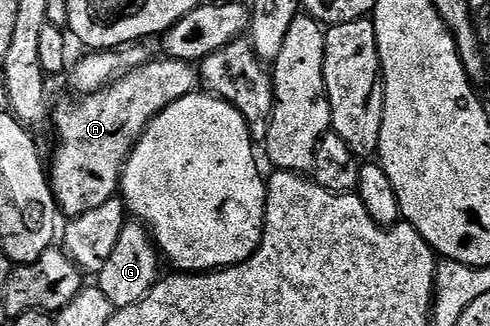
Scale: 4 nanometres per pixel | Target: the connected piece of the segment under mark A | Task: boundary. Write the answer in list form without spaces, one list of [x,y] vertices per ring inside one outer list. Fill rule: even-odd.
[[[151,59],[149,64],[132,70],[107,88],[53,109],[52,128],[54,124],[62,145],[55,150],[54,161],[48,164],[48,177],[63,217],[79,216],[115,199],[122,171],[138,139],[146,133],[146,127],[168,105],[191,95],[199,87],[200,76],[195,65],[185,64],[183,60],[161,59]]]

